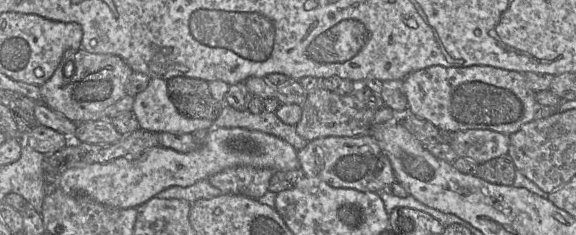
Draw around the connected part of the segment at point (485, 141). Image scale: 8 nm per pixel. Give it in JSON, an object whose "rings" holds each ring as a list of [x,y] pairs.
{"rings":[[[485,129],[450,132],[450,146],[458,157],[478,164],[505,155],[509,149],[509,135]]]}

